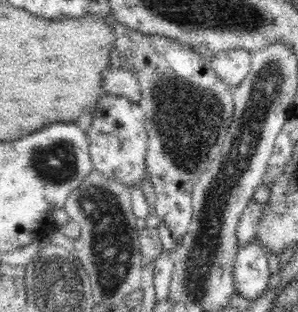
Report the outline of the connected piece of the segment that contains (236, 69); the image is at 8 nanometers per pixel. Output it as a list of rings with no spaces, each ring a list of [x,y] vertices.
[[[244,49],[221,52],[215,55],[211,66],[226,85],[235,88],[250,71],[251,53]]]

